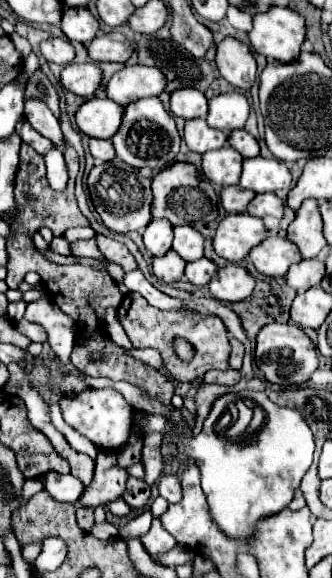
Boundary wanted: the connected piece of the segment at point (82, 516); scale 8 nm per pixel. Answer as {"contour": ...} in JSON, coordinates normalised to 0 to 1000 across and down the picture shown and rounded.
{"contour":[[[235,877],[235,884],[229,884],[229,901],[241,915],[271,919],[271,912],[277,912],[277,905],[283,905],[277,881],[265,881],[265,877]]]}

